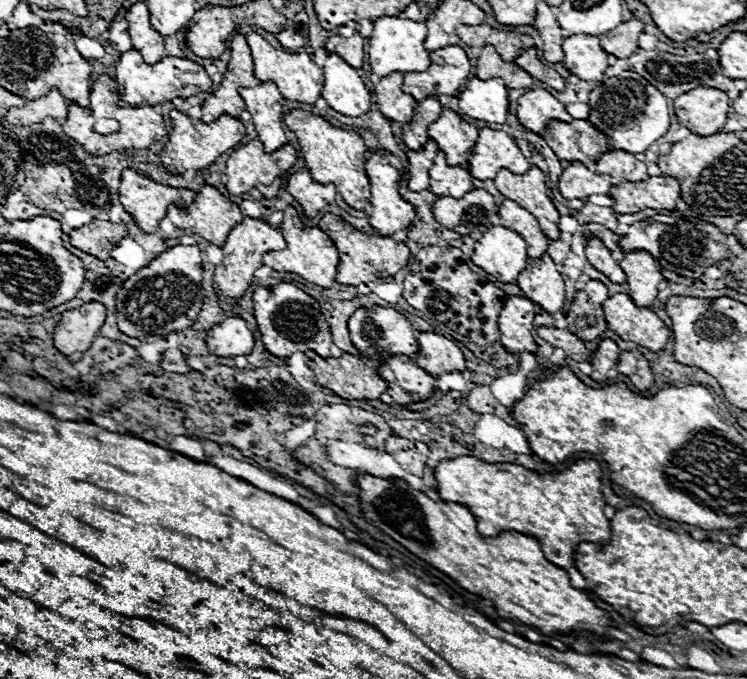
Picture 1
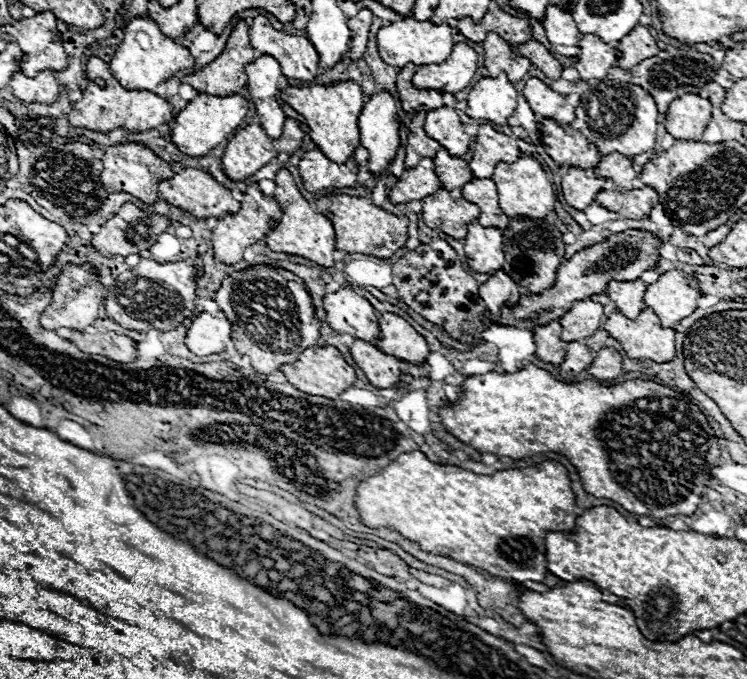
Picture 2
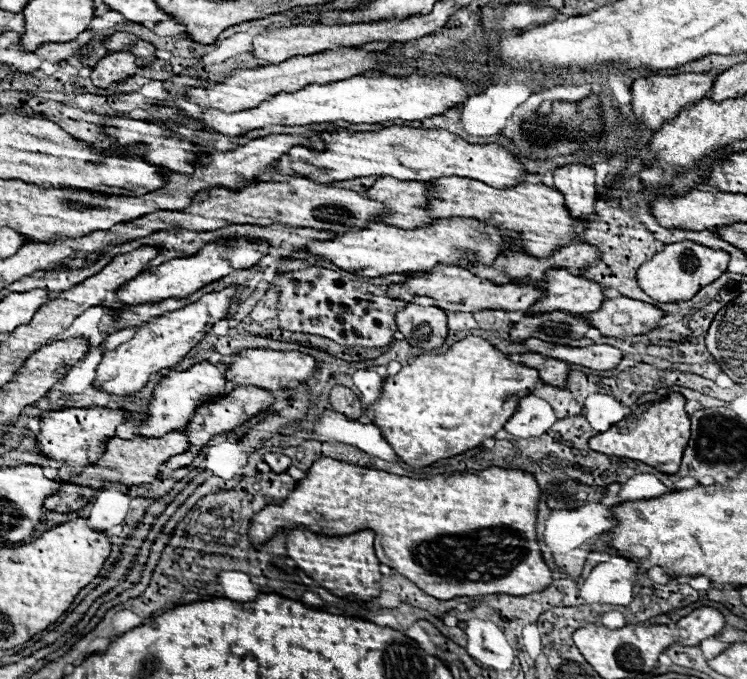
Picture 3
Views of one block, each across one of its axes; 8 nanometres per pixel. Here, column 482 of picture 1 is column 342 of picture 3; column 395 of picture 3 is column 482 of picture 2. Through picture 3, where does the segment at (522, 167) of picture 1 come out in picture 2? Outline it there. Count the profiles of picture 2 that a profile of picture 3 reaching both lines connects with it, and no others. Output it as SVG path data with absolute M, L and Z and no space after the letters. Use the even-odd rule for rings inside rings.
M490 126L478 128L478 136L472 144L472 150L474 154L470 160L470 170L478 178L490 178L498 162L512 164L522 156L520 148L512 138L496 132Z

